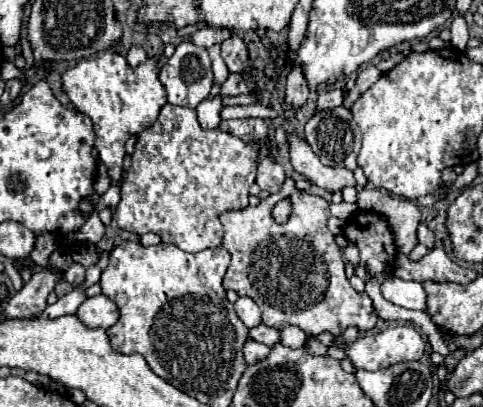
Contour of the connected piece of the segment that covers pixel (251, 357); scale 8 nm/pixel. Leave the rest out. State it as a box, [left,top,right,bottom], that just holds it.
[244,340,270,364]

